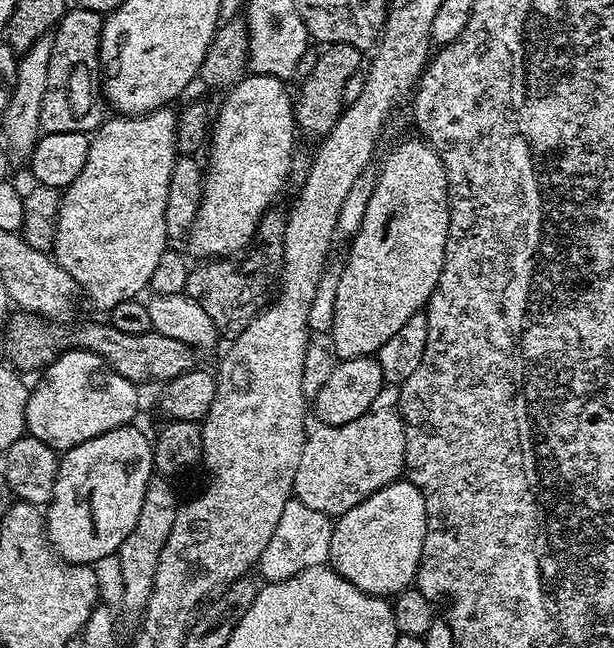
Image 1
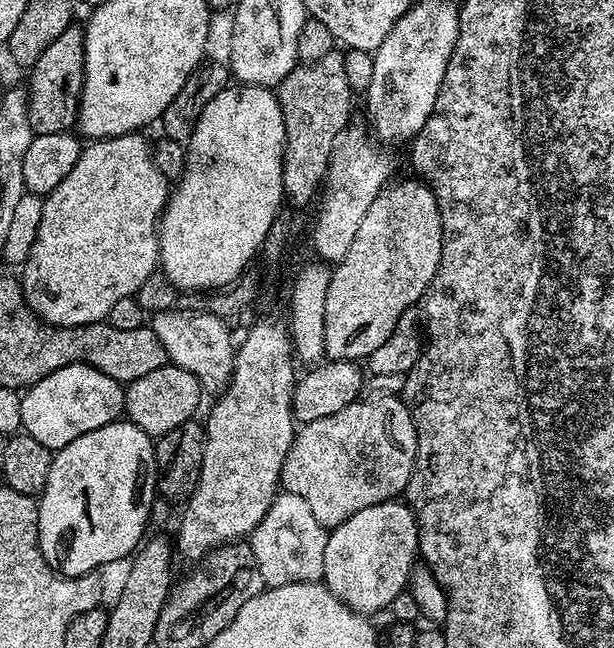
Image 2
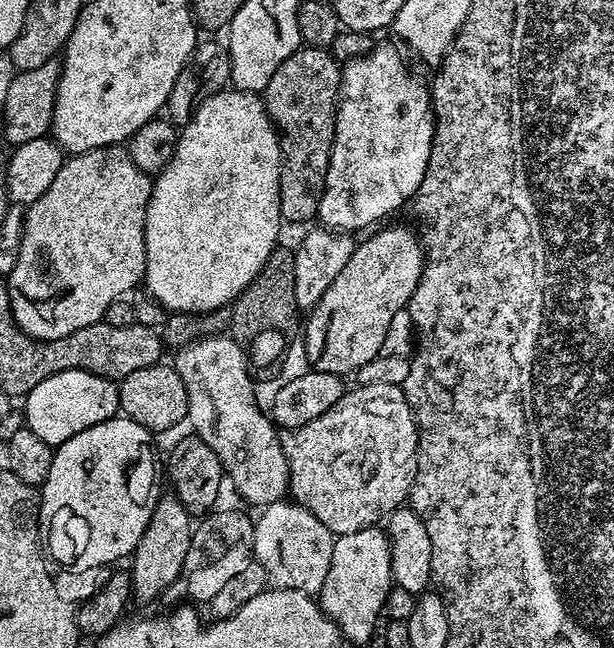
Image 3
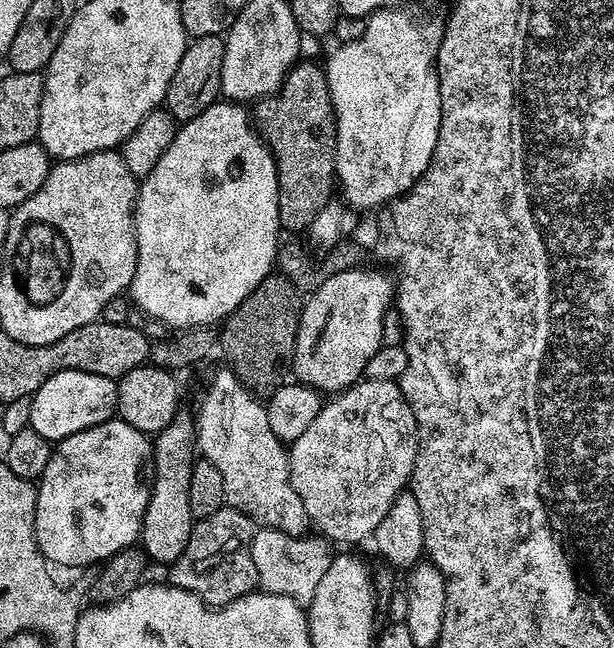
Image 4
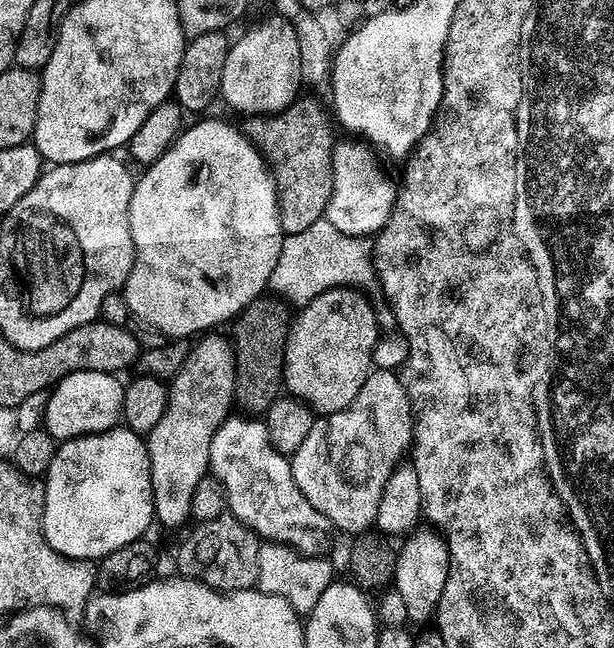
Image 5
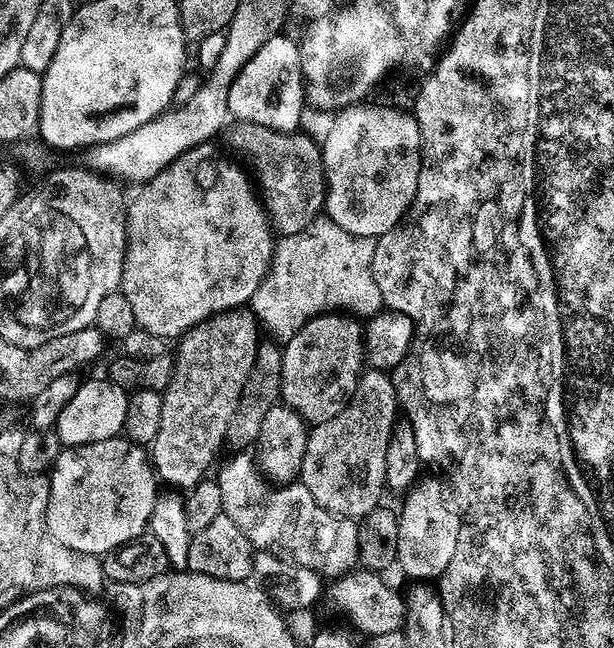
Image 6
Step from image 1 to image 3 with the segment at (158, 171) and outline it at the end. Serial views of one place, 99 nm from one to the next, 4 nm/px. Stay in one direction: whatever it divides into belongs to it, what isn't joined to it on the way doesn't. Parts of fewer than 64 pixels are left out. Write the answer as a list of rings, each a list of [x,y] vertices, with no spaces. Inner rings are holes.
[[[111,144],[69,155],[54,182],[50,182],[50,190],[27,205],[14,270],[6,276],[12,317],[27,336],[34,340],[57,340],[74,334],[74,330],[99,324],[110,302],[127,297],[143,281],[144,223],[152,182],[153,177],[134,166],[127,147]]]

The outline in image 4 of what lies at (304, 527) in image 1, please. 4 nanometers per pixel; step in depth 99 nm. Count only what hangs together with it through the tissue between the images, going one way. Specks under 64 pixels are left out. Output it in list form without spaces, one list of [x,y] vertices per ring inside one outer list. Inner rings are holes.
[[[257,527],[252,539],[252,557],[254,558],[256,573],[260,579],[259,587],[275,596],[290,598],[295,604],[309,605],[314,594],[317,593],[318,582],[325,577],[326,570],[330,568],[334,557],[334,550],[331,547],[333,548],[333,545],[319,534],[291,536],[277,528]]]

